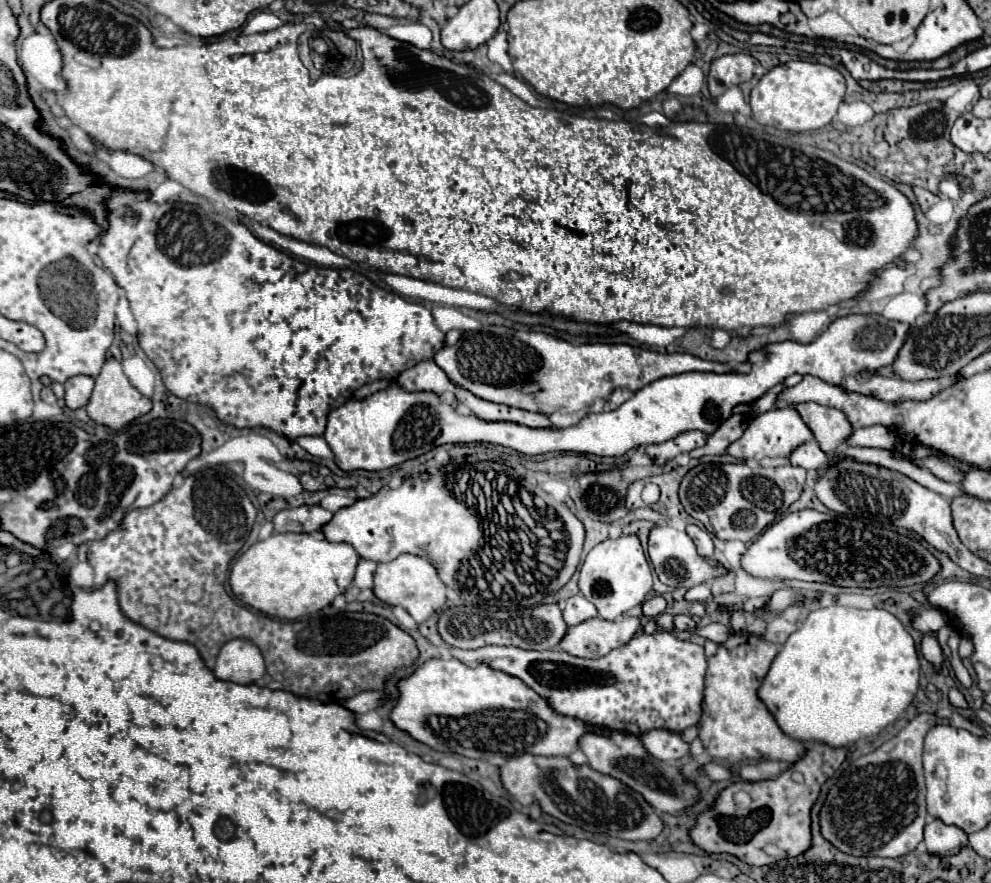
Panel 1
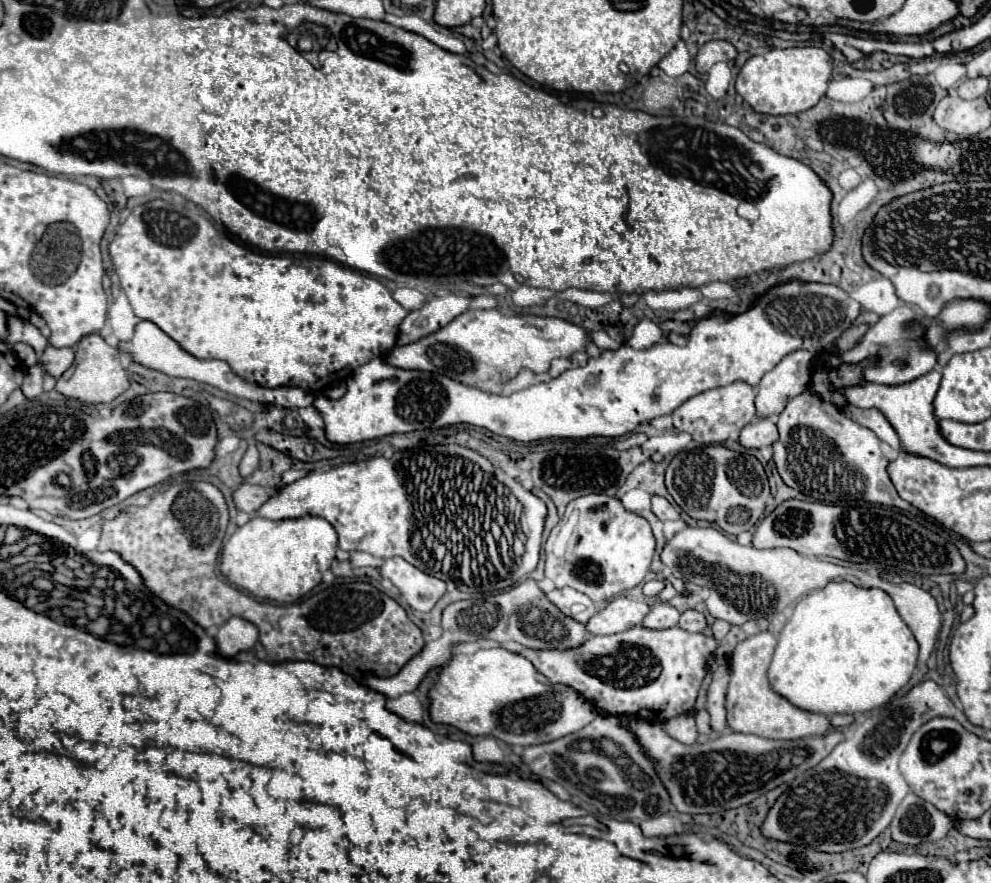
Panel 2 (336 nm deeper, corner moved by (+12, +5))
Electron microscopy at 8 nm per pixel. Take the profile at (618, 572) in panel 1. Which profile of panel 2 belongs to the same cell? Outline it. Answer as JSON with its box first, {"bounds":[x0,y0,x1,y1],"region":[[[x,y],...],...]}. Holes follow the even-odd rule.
{"bounds":[546,494,654,604],"region":[[[590,494],[576,498],[568,504],[566,514],[560,524],[550,532],[546,542],[546,578],[550,578],[556,588],[570,586],[596,604],[604,604],[610,598],[632,590],[638,586],[654,556],[654,536],[650,524],[624,510],[618,498],[606,494]]]}

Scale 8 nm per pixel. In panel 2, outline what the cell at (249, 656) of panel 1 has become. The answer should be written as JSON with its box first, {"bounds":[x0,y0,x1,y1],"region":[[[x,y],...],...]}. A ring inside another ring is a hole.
{"bounds":[216,616,258,658],"region":[[[236,616],[230,618],[226,624],[222,624],[216,634],[218,652],[226,658],[236,656],[238,652],[252,650],[256,642],[258,642],[256,626],[242,618],[236,618]]]}

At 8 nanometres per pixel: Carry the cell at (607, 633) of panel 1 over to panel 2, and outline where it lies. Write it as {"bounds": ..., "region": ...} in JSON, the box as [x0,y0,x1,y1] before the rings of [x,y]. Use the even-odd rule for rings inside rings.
{"bounds":[586,596,648,634],"region":[[[618,596],[614,600],[610,600],[606,604],[604,610],[600,610],[598,614],[594,614],[588,624],[586,630],[590,634],[616,634],[616,632],[624,632],[632,626],[642,624],[644,616],[648,614],[648,604],[642,600],[634,600],[634,598],[626,598],[626,596]]]}

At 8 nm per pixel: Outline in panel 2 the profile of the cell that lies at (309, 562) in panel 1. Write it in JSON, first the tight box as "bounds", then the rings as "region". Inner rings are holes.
{"bounds":[222,516,338,604],"region":[[[302,516],[296,520],[266,520],[252,518],[238,528],[222,548],[222,576],[264,600],[292,604],[316,588],[322,574],[332,566],[338,548],[338,534],[330,522],[318,516]]]}

